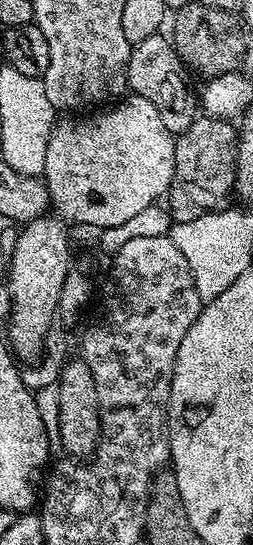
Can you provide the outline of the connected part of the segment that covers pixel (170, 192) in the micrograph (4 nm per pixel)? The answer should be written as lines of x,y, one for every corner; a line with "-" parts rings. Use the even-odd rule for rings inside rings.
206,114
196,115
189,130
175,136
173,178
165,195
169,215
175,222
193,222
201,214
218,212
228,207
235,191
235,146
237,128
234,123
216,120

